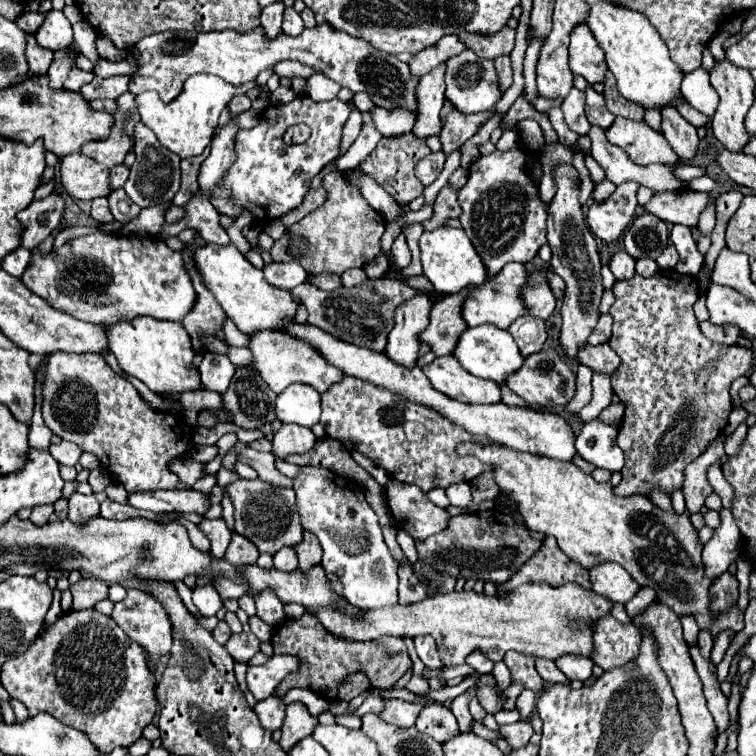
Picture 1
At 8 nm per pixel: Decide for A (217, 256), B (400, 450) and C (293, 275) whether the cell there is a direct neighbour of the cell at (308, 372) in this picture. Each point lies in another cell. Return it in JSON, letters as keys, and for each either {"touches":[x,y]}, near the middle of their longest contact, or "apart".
{"A":{"touches":[266,329]},"B":{"touches":[338,382]},"C":"apart"}

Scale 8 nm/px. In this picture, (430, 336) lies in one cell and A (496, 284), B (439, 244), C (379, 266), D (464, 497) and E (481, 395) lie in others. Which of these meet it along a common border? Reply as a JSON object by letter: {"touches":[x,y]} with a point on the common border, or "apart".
{"A":{"touches":[461,308]},"B":{"touches":[454,292]},"C":"apart","D":"apart","E":{"touches":[444,355]}}

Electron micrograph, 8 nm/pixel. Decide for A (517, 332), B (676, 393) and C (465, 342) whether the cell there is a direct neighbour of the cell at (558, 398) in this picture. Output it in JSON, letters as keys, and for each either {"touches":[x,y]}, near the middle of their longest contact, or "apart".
{"A":{"touches":[533,353]},"B":"apart","C":{"touches":[515,371]}}

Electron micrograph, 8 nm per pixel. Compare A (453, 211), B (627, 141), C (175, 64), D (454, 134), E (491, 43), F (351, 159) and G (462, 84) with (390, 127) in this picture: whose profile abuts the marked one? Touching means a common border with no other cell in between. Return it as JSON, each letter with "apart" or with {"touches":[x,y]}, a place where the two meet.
{"A":"apart","B":"apart","C":{"touches":[396,106]},"D":"apart","E":"apart","F":{"touches":[375,126]},"G":"apart"}

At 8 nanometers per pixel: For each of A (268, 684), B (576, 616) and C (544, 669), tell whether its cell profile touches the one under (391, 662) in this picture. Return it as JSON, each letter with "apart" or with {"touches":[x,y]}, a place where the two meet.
{"A":{"touches":[289,673]},"B":{"touches":[324,626]},"C":"apart"}

